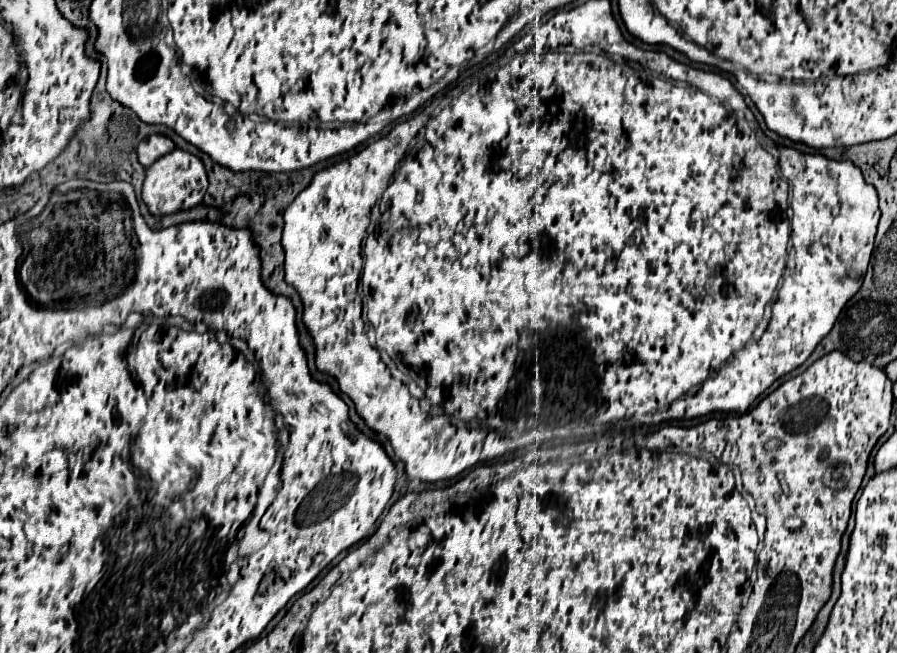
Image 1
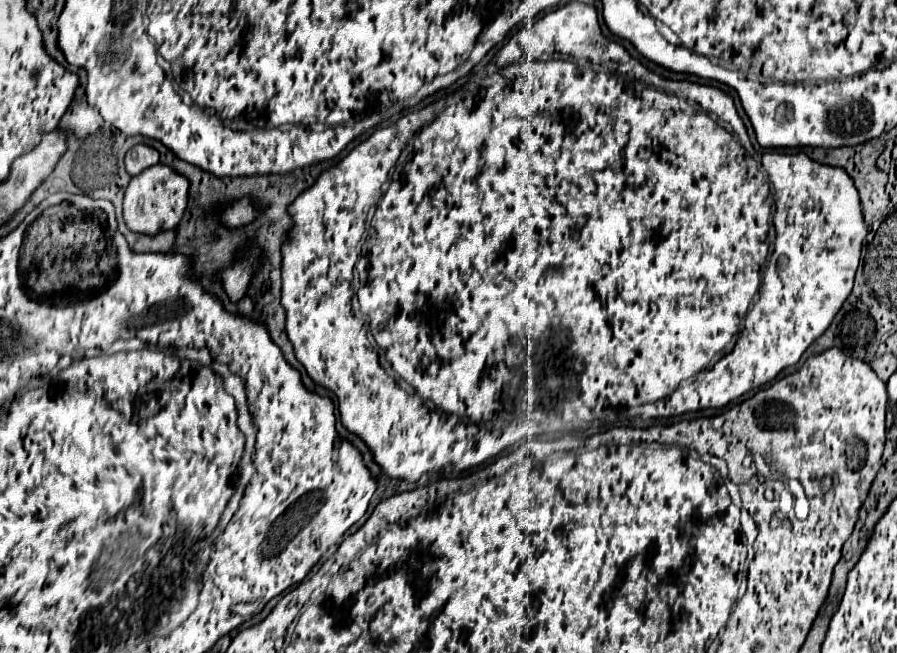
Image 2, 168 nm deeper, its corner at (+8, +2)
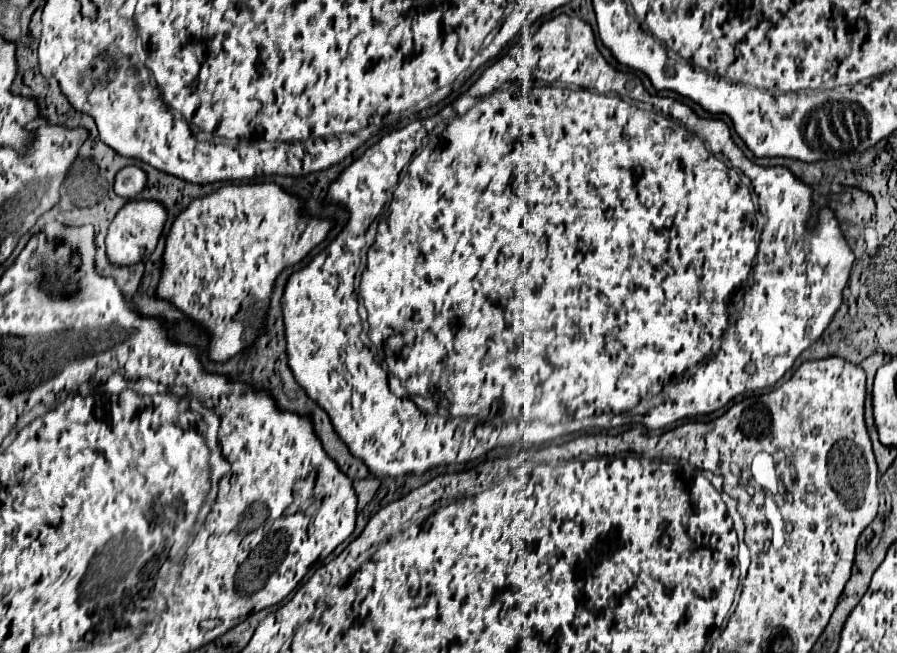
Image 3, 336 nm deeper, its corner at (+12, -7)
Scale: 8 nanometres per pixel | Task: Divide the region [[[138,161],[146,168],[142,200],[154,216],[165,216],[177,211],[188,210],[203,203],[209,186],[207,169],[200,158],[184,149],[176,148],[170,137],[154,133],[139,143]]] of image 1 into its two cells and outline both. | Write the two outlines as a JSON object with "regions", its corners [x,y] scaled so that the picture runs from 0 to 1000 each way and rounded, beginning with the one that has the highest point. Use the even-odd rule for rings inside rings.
{"regions":[[[[179,204],[168,205],[154,222],[154,247],[161,257],[167,256],[172,247],[190,234],[194,227],[196,227],[196,222],[190,210]]],[[[194,227],[163,257],[159,282],[158,306],[166,319],[166,325],[172,331],[184,331],[225,312],[233,277],[231,259],[223,242],[205,228]]]]}

